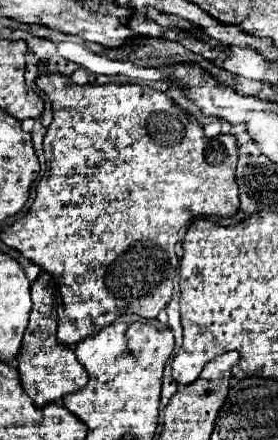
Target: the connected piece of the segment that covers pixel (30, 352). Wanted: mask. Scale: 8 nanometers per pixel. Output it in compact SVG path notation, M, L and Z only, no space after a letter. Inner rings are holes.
M42 272L36 282L32 284L32 314L30 324L24 332L20 352L16 354L18 360L18 374L26 394L34 400L36 406L46 406L50 402L60 402L66 394L76 392L86 386L88 372L76 360L76 354L70 346L62 346L56 340L56 322L58 314L54 310L54 294L52 294L52 276Z

